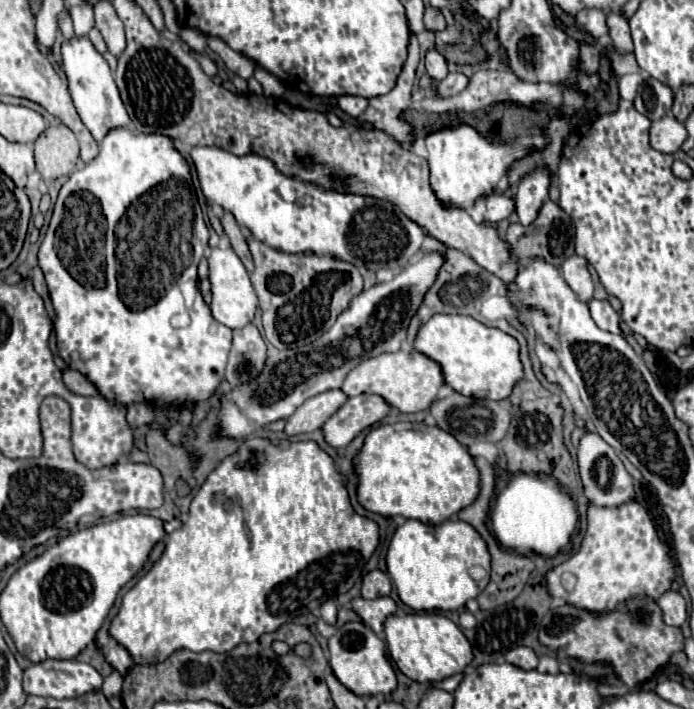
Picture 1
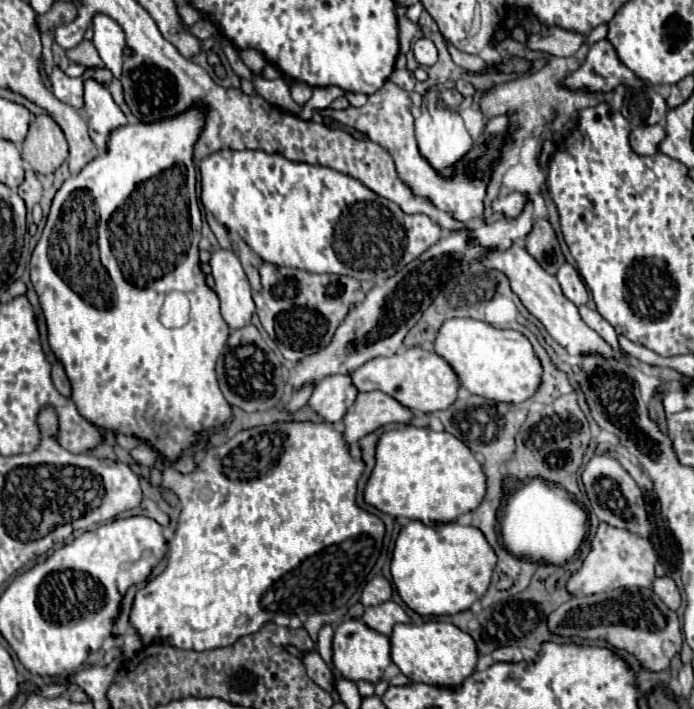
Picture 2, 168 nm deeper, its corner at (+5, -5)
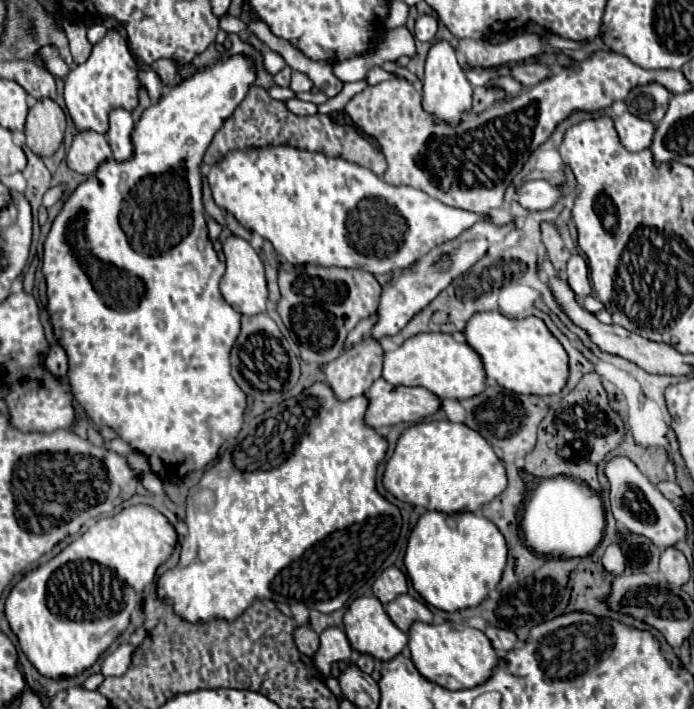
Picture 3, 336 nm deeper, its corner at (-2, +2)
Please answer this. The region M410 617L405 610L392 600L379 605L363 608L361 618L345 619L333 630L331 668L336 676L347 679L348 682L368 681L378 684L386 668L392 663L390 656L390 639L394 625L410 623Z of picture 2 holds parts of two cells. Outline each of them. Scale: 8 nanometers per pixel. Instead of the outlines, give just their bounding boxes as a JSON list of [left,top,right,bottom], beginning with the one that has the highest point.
[[360,600,411,637],[331,619,392,685]]

